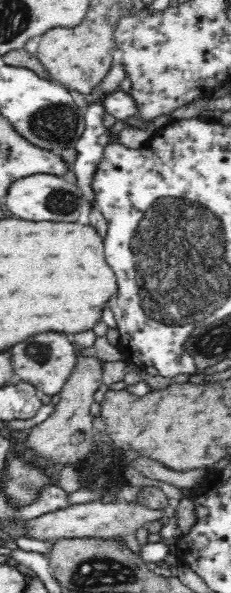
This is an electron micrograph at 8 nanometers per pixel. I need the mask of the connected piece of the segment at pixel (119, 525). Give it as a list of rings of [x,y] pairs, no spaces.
[[[92,502],[85,504],[70,505],[67,509],[50,512],[36,519],[23,522],[23,529],[17,531],[20,536],[31,537],[41,541],[55,543],[59,538],[120,538],[122,541],[139,555],[139,541],[135,536],[137,529],[146,523],[160,520],[164,516],[164,510],[152,510],[147,506],[135,502]]]

